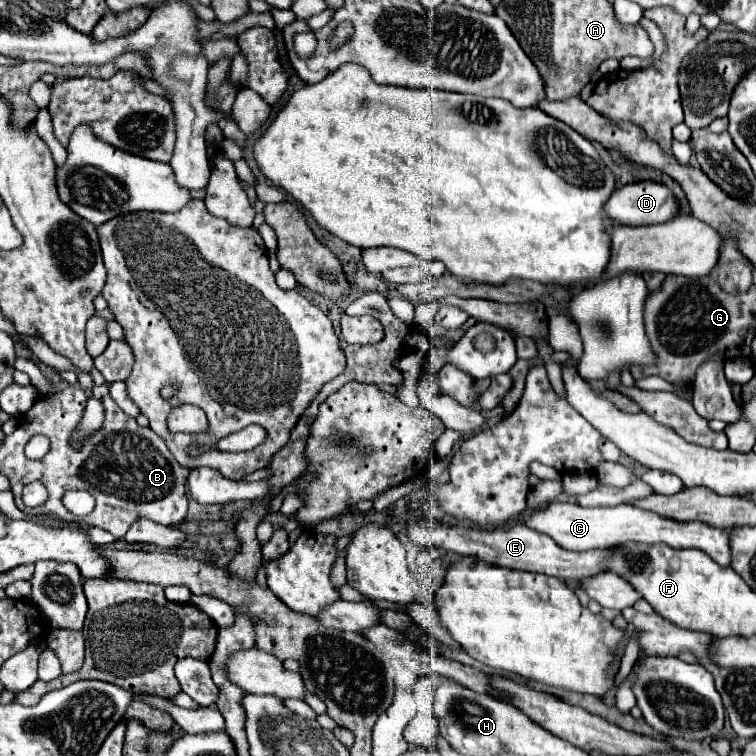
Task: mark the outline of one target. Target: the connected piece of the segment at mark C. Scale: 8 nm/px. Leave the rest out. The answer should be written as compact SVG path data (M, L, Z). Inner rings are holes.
M551 502L541 510L527 510L523 514L525 526L551 536L559 546L567 550L593 550L593 548L619 548L627 542L637 544L667 544L671 548L697 548L711 556L719 566L731 564L729 530L707 526L705 522L677 522L671 518L661 518L655 512L639 510L639 506L613 506L613 508L583 508L569 502Z

